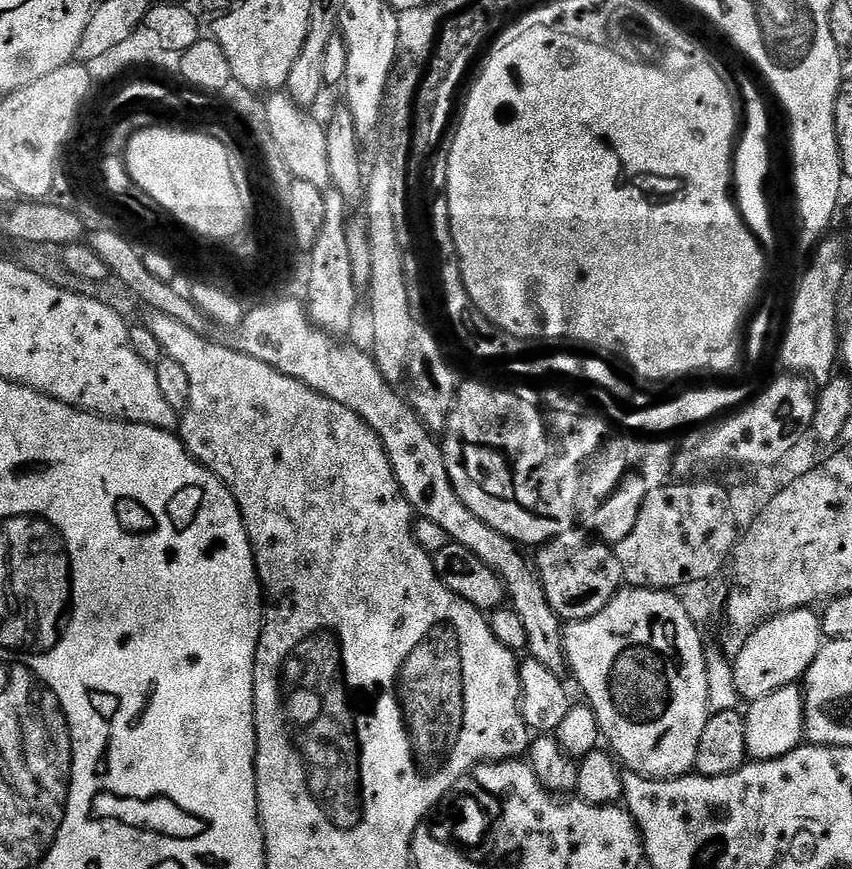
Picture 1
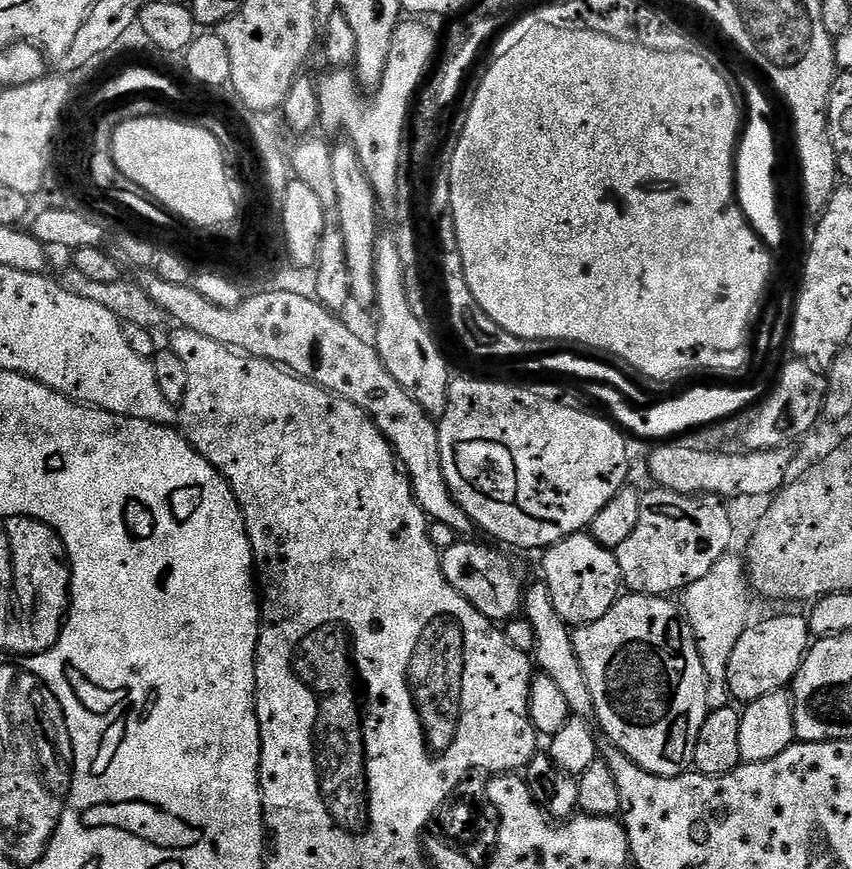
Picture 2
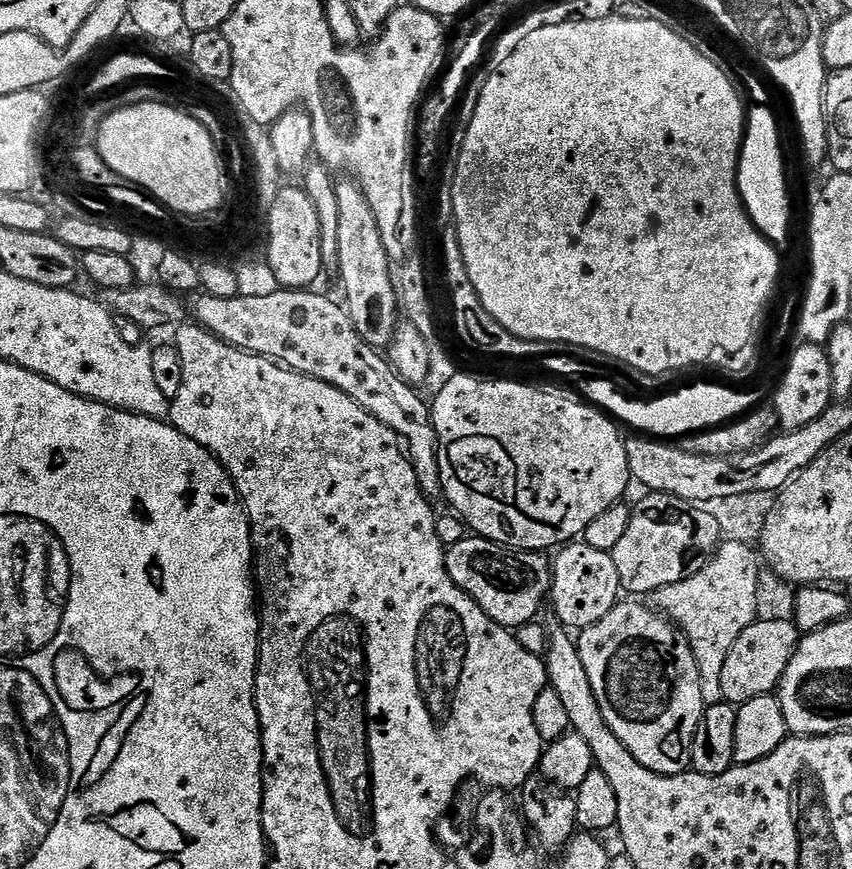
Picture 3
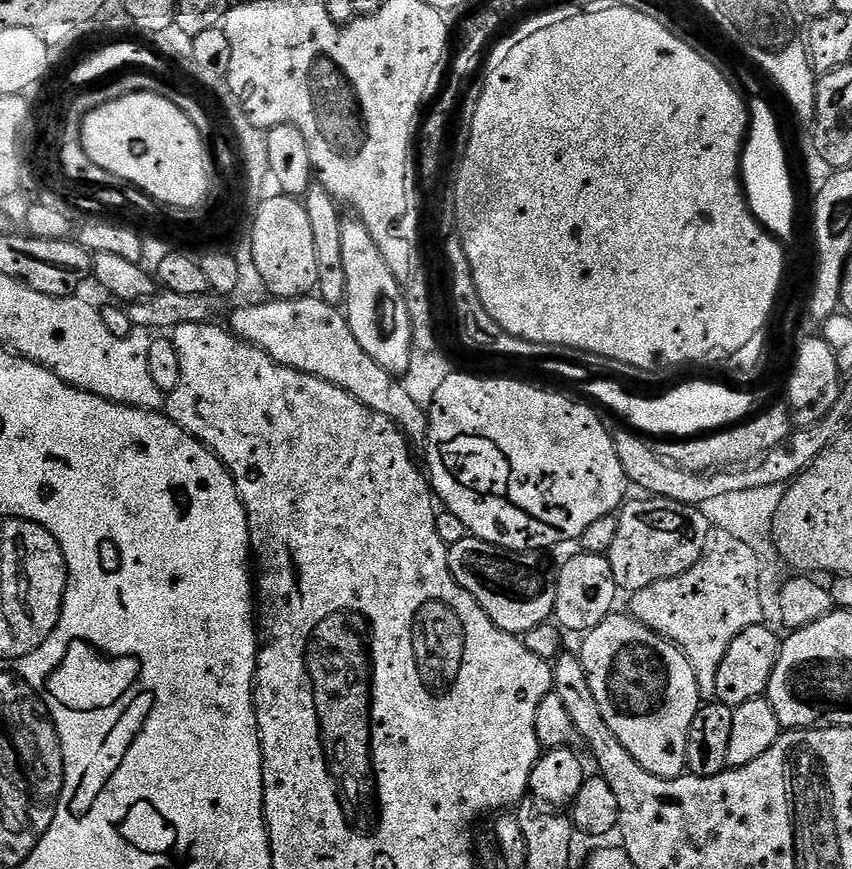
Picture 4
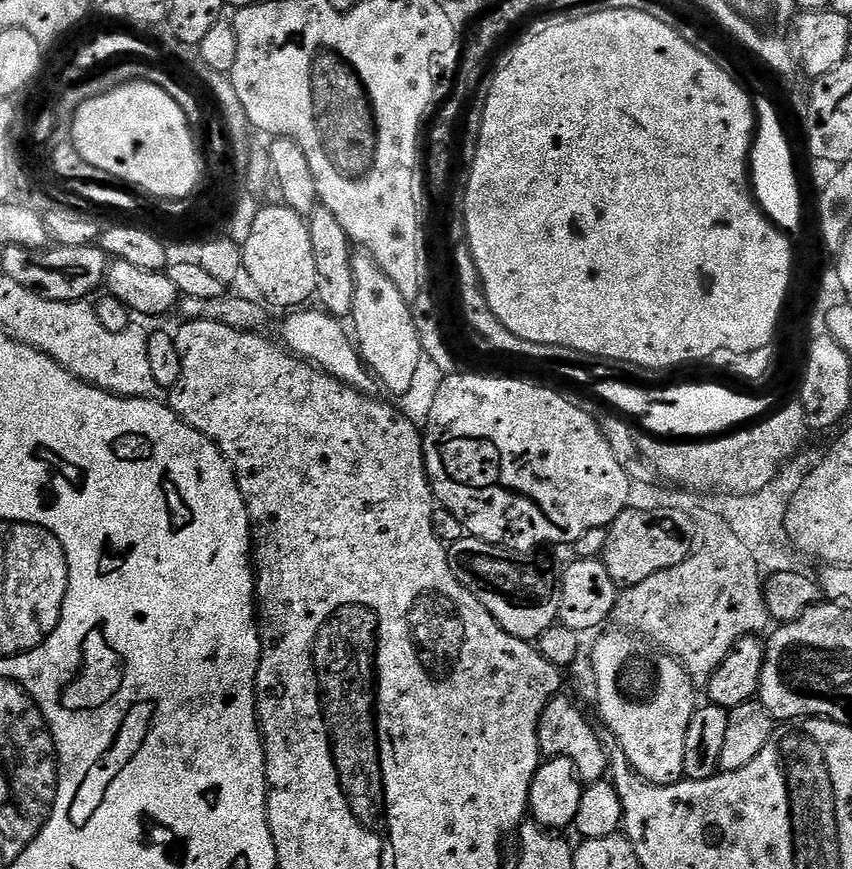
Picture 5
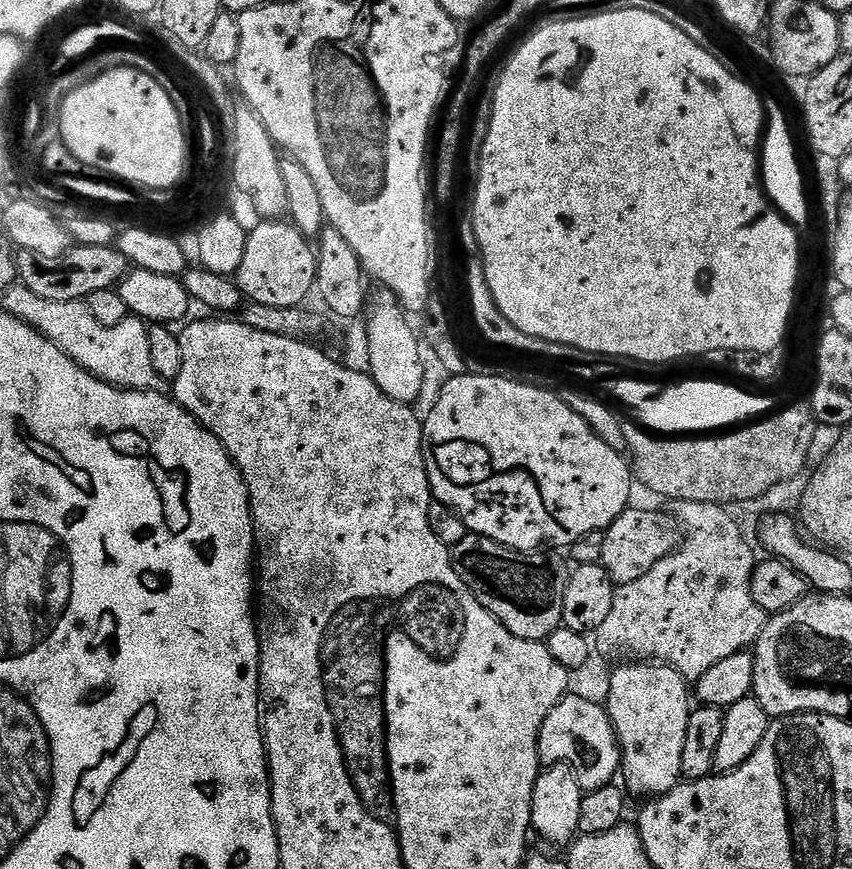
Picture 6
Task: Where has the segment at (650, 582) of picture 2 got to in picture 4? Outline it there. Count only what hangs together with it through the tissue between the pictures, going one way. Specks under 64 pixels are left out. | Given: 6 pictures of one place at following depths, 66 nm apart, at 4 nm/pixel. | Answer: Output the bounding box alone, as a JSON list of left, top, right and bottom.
[606,498,710,594]

